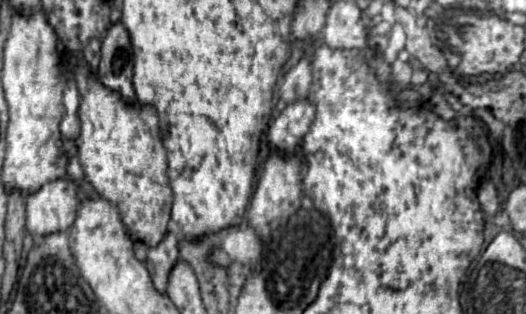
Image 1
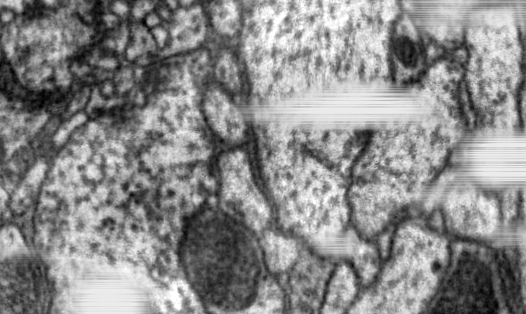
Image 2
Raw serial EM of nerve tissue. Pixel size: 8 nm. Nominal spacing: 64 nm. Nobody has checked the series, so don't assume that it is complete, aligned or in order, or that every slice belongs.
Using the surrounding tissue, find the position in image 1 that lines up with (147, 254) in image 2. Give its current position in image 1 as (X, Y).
(374, 251)

